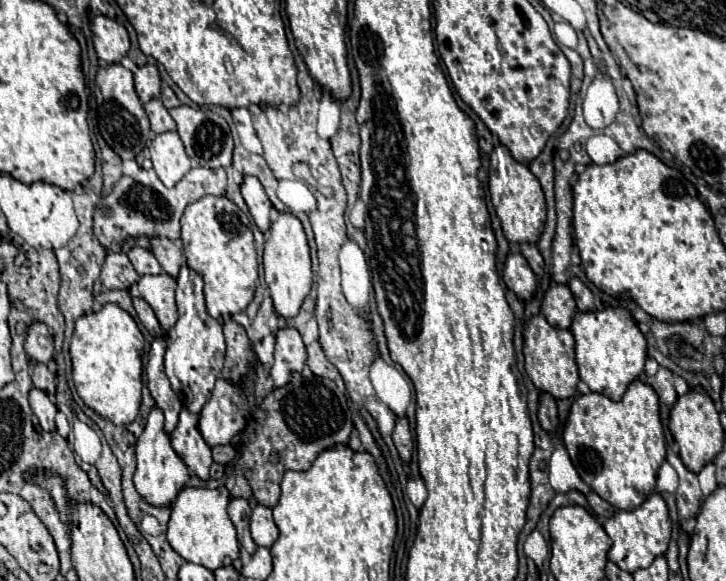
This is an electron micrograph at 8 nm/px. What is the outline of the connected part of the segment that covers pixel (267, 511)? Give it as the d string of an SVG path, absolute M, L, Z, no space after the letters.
M256 506L250 516L250 532L256 546L270 548L278 540L278 528L272 518L272 508Z

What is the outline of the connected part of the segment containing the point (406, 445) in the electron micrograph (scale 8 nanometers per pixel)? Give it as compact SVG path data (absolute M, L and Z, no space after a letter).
M402 416L396 420L396 428L394 428L394 434L392 434L392 440L402 456L404 462L410 460L410 454L412 454L412 448L414 448L414 442L412 442L412 432L410 432L410 424L408 424L408 418Z

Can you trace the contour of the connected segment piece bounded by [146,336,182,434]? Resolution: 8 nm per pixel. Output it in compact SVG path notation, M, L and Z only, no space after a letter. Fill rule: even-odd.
M156 336L150 346L146 376L148 376L148 390L150 390L152 398L156 400L156 406L162 408L162 412L166 416L164 428L170 434L178 424L178 414L180 414L182 402L178 400L176 392L172 390L172 386L164 374L164 368L162 368L164 354L166 354L166 340L162 336Z

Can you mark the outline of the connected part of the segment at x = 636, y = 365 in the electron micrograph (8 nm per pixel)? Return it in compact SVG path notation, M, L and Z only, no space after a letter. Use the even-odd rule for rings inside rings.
M602 308L576 312L572 318L570 332L576 340L576 364L580 378L590 386L592 392L620 400L628 384L644 372L646 362L646 338L638 330L632 314L626 308Z

